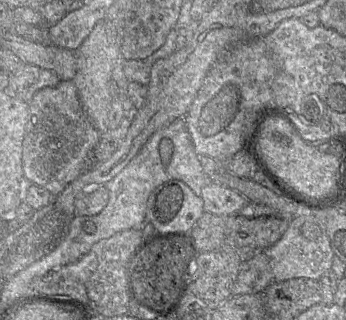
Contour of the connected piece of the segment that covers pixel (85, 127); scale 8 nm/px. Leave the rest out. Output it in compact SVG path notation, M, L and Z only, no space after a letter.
M61 80L53 87L39 90L29 103L29 115L22 143L25 180L47 188L53 196L92 166L92 151L106 131L85 111L73 81Z

